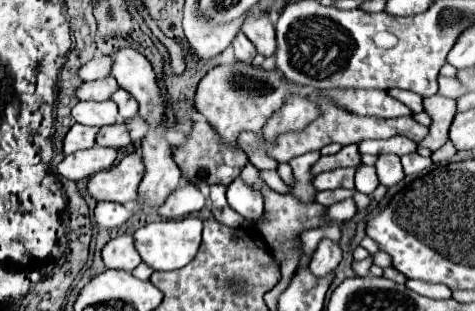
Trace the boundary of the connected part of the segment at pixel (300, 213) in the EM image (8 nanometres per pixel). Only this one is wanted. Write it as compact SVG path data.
M248 163L248 165L242 169L240 179L242 179L246 185L258 189L258 191L262 193L262 197L264 197L266 219L258 225L258 231L260 231L262 239L264 239L270 247L274 247L274 245L278 245L280 241L286 241L286 239L300 240L300 234L304 229L312 229L312 227L320 227L320 225L328 225L326 221L320 219L320 215L324 213L324 207L322 207L320 203L302 203L302 201L298 201L294 195L280 195L280 193L276 193L274 189L270 189L270 187L262 181L258 169L256 169L252 163Z

